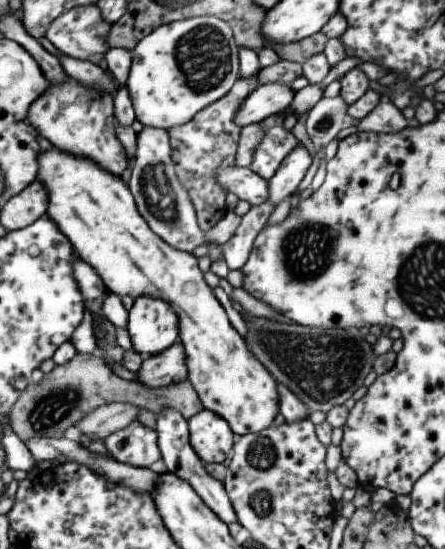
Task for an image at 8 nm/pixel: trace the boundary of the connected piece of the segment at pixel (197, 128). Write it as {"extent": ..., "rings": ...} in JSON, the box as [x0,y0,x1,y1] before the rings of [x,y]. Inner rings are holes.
{"extent":[167,73,259,231],"rings":[[[258,73],[248,79],[239,77],[224,97],[220,97],[218,101],[196,113],[188,123],[174,125],[167,130],[171,147],[170,155],[178,181],[186,189],[190,201],[194,204],[202,231],[210,231],[217,227],[220,219],[229,212],[226,202],[228,189],[224,191],[224,187],[216,183],[216,173],[222,167],[236,166],[236,147],[238,147],[242,127],[234,123],[234,117],[240,105],[244,103],[244,99],[259,85]]]}

